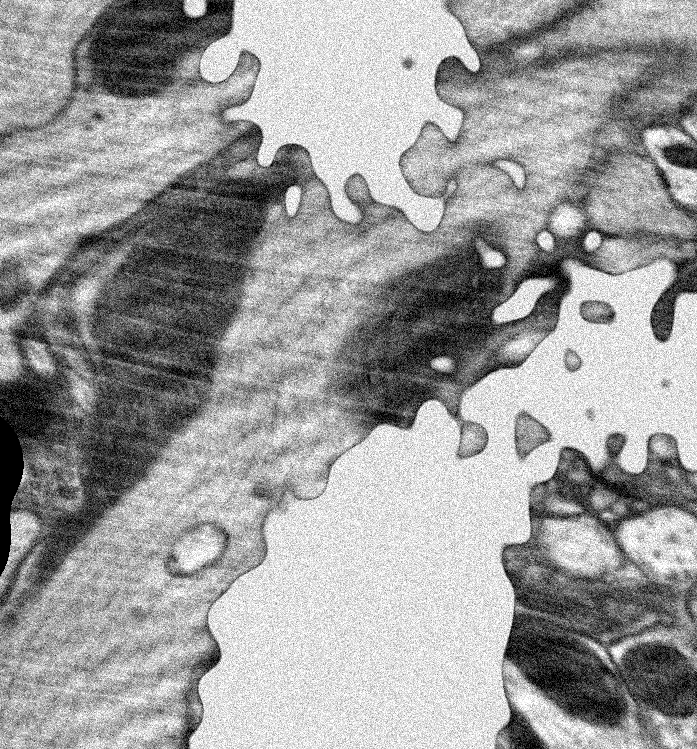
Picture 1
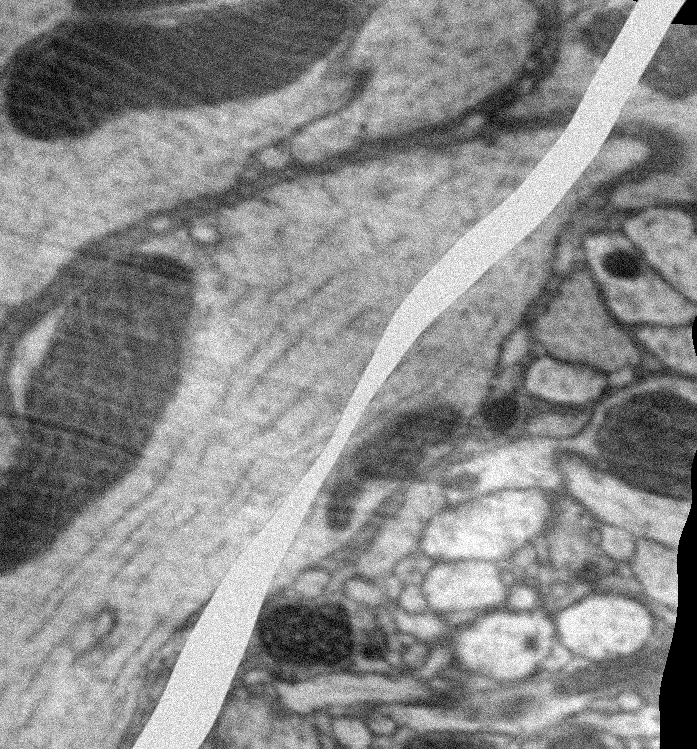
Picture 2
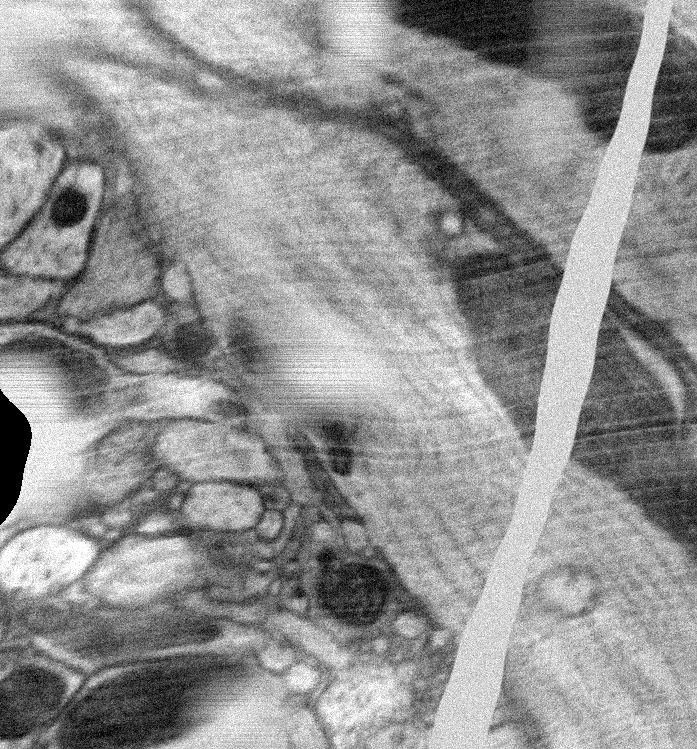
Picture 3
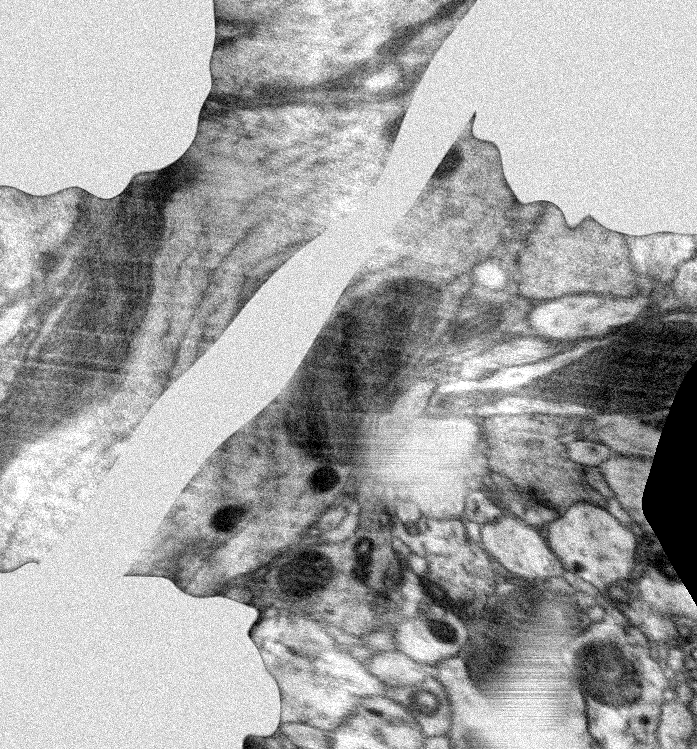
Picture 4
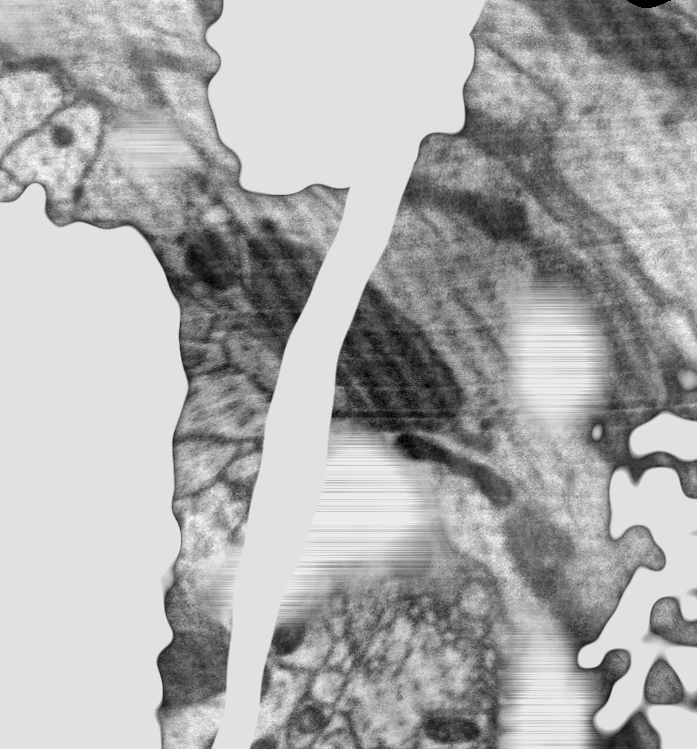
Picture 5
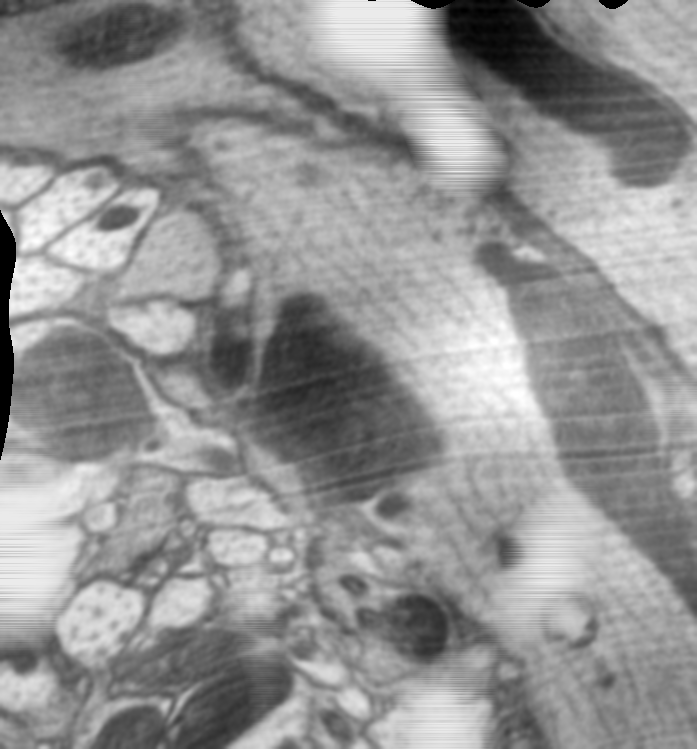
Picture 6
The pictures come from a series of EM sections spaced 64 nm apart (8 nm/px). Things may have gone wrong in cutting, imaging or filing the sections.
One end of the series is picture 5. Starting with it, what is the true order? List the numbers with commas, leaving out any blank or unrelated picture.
5, 4, 6, 1, 3, 2

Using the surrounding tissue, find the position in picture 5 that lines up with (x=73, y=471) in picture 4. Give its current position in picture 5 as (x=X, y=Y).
(x=587, y=523)

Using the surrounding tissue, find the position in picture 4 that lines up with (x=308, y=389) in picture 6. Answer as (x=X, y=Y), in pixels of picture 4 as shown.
(x=382, y=353)

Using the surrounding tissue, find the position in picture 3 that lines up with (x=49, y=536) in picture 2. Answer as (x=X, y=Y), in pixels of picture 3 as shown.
(x=650, y=509)

